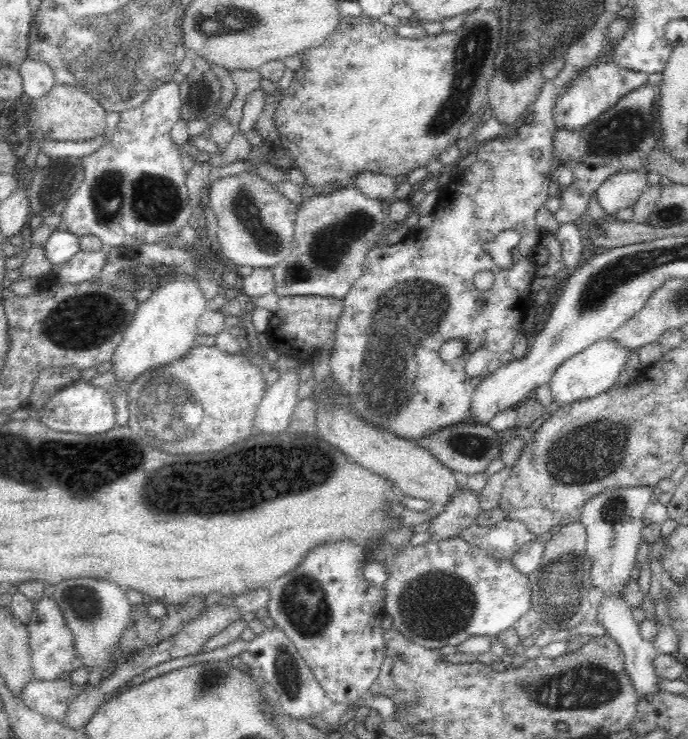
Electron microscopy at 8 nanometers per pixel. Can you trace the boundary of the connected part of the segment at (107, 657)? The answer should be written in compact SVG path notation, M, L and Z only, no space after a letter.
M74 578L60 582L54 598L61 608L65 627L73 634L76 656L80 657L83 666L88 669L99 666L108 673L118 661L112 656L116 654L116 646L119 646L122 632L126 630L131 617L133 605L126 598L126 592L112 582Z

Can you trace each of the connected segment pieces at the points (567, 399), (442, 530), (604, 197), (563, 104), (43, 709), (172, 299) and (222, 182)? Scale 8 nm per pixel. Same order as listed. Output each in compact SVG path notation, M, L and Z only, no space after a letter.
M608 337L596 341L588 348L584 348L582 352L567 358L548 381L553 400L558 402L558 405L570 404L610 390L624 370L629 352L629 348L618 345L618 341Z
M463 478L460 483L462 487L455 492L446 506L439 509L440 514L429 520L427 531L430 532L432 542L460 537L460 530L474 525L475 520L482 514L480 492L467 487Z
M622 170L604 180L595 195L605 214L615 216L623 208L636 204L648 186L647 173L646 170Z
M604 59L597 61L571 80L565 91L559 96L553 108L553 119L556 121L556 126L570 131L581 129L593 118L600 116L604 109L616 104L621 96L627 95L631 90L636 90L647 80L648 75L644 72L620 67L620 65Z
M32 678L20 694L23 704L44 719L62 723L68 708L78 696L78 689L72 687L70 680L36 680Z
M179 278L156 288L150 298L138 306L132 322L128 325L120 344L111 358L115 381L127 391L129 384L144 372L163 367L179 360L192 347L200 334L197 331L198 318L208 309L208 301L196 279Z
M240 173L216 179L210 183L209 207L215 213L218 222L218 241L221 246L220 260L223 264L232 263L237 266L249 266L254 269L272 268L286 260L290 255L293 237L295 236L296 210L298 207L287 199L270 183L254 173Z

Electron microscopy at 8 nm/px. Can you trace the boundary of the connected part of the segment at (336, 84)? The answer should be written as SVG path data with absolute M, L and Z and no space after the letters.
M475 9L471 15L465 16L462 26L458 26L454 32L442 32L442 34L428 35L428 38L404 38L396 33L396 30L379 19L370 18L361 14L356 17L342 17L338 22L337 30L326 40L324 44L316 48L308 48L301 54L301 68L295 72L293 81L287 92L279 101L273 120L277 133L281 140L281 146L275 148L284 149L285 153L294 160L293 168L301 170L305 176L305 182L312 186L315 195L329 195L336 190L352 186L355 176L361 172L374 172L391 177L406 175L418 167L426 167L431 160L438 160L441 153L448 146L455 145L459 139L460 126L487 103L487 88L495 71L495 56L498 52L501 38L501 23L499 15L494 9Z

